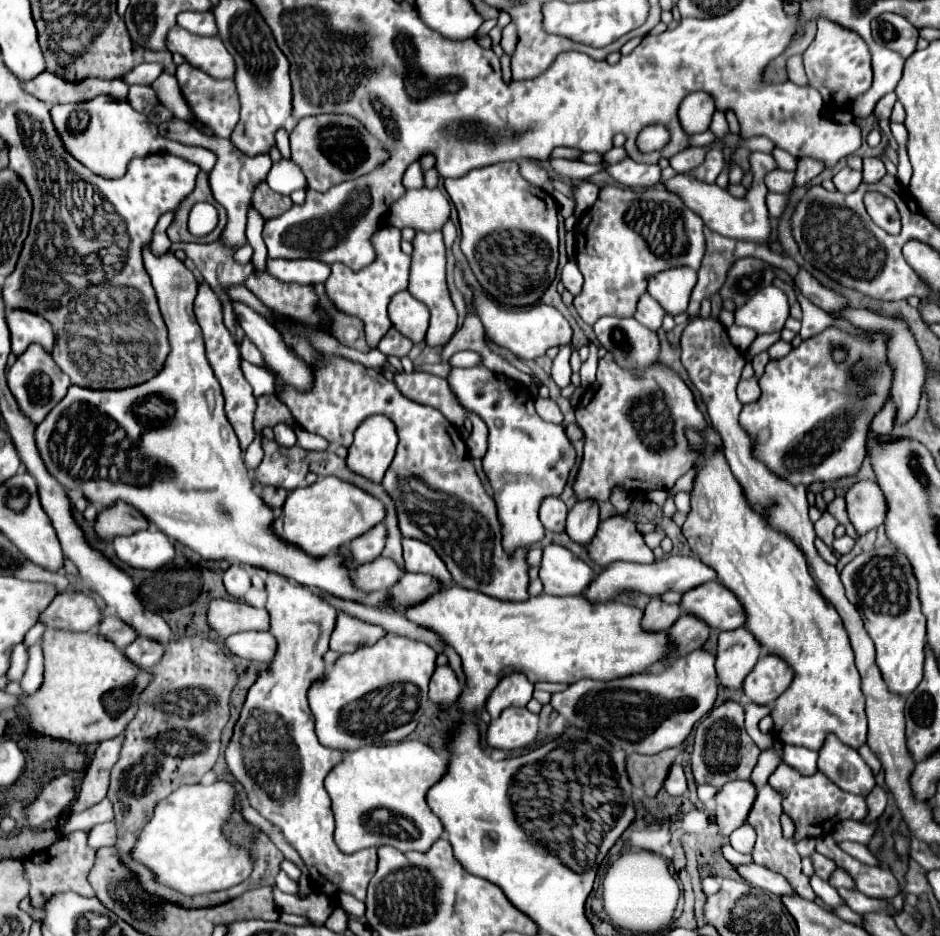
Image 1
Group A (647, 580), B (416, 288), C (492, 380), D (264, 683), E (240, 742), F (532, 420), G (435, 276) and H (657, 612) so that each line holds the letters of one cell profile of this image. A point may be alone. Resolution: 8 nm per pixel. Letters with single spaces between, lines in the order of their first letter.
A
B G
C F
D E
H

